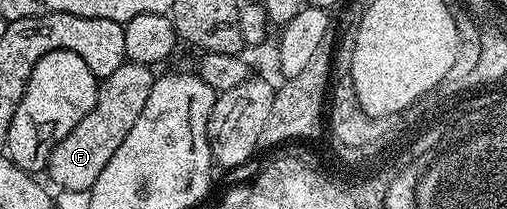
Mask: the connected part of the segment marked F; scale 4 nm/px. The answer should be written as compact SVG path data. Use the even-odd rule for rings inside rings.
M124 61L113 75L99 81L99 94L93 103L93 111L53 147L51 158L47 160L46 176L56 181L59 189L73 191L90 191L93 183L97 183L97 175L105 171L105 163L113 159L117 147L129 135L133 123L137 123L137 115L141 115L141 107L145 107L145 99L149 99L149 91L153 91L156 74L152 66L138 65L136 61Z

